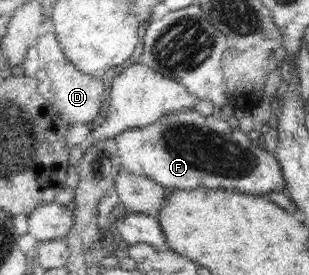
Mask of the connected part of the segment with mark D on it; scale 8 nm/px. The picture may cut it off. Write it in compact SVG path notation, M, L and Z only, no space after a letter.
M55 32L43 34L36 42L40 67L36 73L38 91L61 114L68 125L88 124L97 115L103 114L107 91L95 75L83 74L67 59L56 38Z

